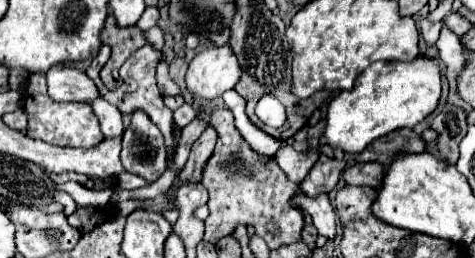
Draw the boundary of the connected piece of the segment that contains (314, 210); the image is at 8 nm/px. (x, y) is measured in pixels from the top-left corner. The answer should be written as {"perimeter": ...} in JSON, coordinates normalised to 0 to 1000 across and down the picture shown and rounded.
{"perimeter":[[[627,748],[623,764],[615,764],[615,779],[623,795],[632,795],[636,818],[657,833],[657,857],[661,857],[661,880],[669,888],[669,911],[682,911],[695,934],[707,919],[707,826],[691,779],[691,756],[648,764],[648,756]]]}

